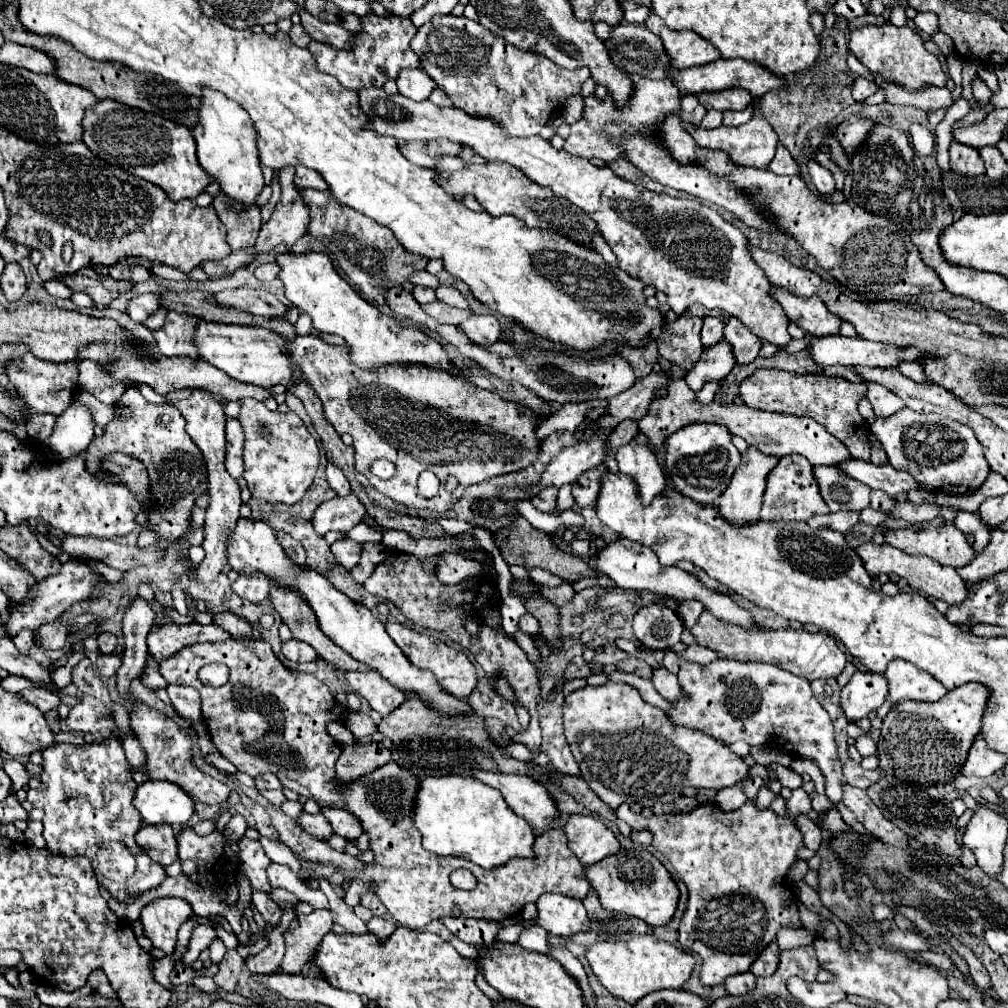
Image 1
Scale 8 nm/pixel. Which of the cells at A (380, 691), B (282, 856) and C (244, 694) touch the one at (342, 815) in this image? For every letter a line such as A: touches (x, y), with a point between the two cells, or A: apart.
A: apart
B: apart
C: touches (348, 811)

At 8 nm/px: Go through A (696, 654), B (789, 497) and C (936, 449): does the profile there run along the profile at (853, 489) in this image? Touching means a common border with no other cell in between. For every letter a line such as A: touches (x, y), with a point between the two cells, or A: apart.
A: apart
B: touches (819, 490)
C: apart

